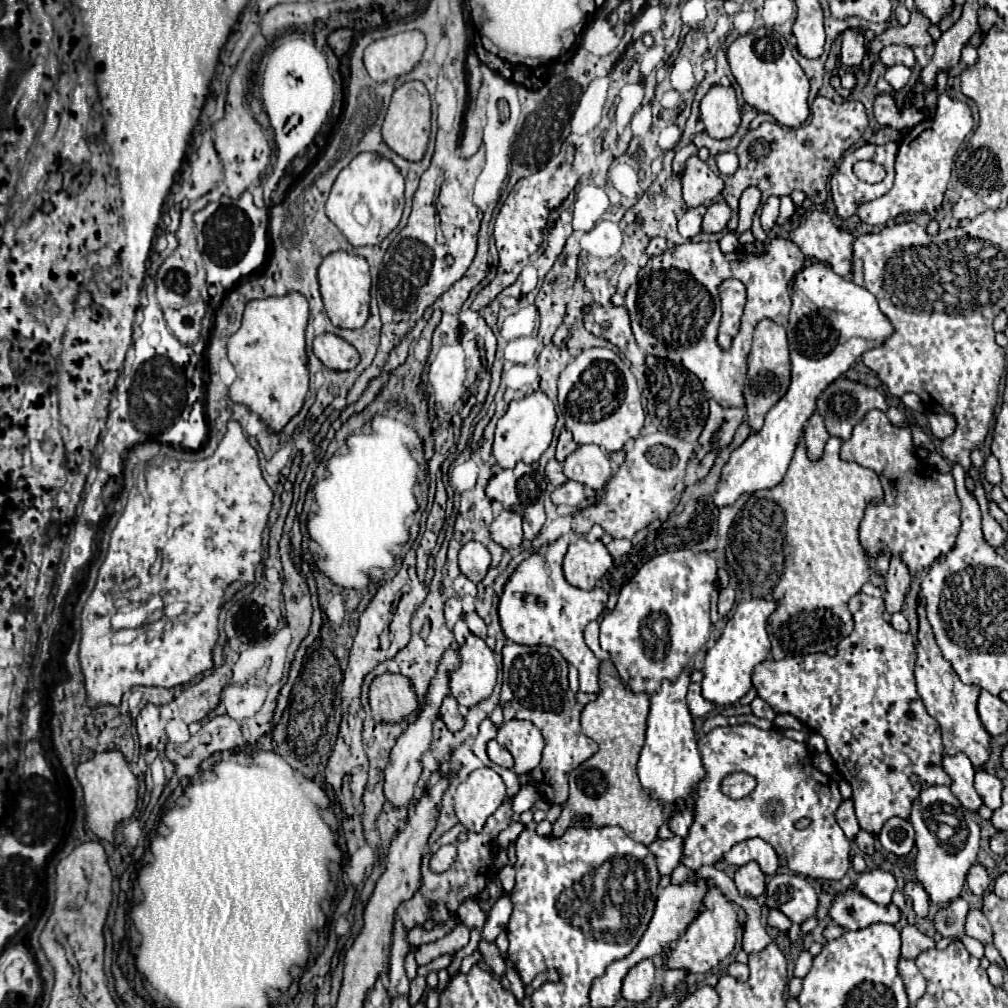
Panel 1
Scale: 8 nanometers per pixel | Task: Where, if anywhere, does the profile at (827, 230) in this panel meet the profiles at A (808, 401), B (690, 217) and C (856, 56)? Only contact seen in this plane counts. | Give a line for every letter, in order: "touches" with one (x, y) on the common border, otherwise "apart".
A: touches (830, 267)
B: apart
C: apart

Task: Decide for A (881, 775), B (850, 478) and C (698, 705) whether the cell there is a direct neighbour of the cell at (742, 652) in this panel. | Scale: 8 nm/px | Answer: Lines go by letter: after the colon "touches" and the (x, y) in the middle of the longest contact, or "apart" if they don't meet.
A: touches (754, 668)
B: touches (767, 619)
C: touches (704, 697)

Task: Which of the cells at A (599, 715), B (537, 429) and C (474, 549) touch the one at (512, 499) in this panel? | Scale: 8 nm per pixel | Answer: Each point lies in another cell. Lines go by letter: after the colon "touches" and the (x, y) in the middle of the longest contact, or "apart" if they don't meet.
A: apart
B: touches (519, 462)
C: apart

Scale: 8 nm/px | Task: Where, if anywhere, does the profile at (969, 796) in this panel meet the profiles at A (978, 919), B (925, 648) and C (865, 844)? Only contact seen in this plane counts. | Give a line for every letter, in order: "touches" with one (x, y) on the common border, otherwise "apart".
A: apart
B: touches (966, 757)
C: apart

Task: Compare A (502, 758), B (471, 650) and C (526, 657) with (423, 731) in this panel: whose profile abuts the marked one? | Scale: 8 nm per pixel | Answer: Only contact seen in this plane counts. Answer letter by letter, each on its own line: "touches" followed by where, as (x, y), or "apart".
A: apart
B: touches (454, 668)
C: apart

